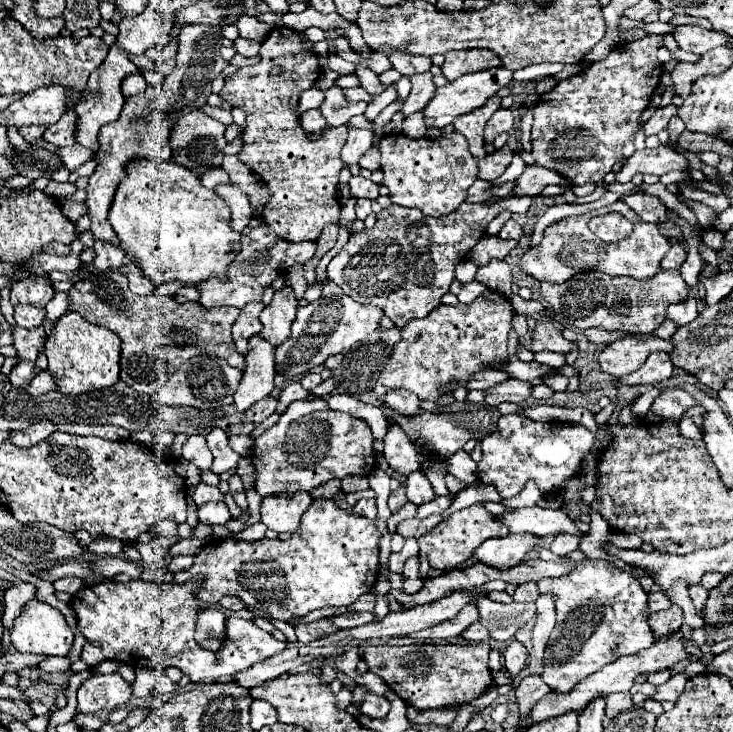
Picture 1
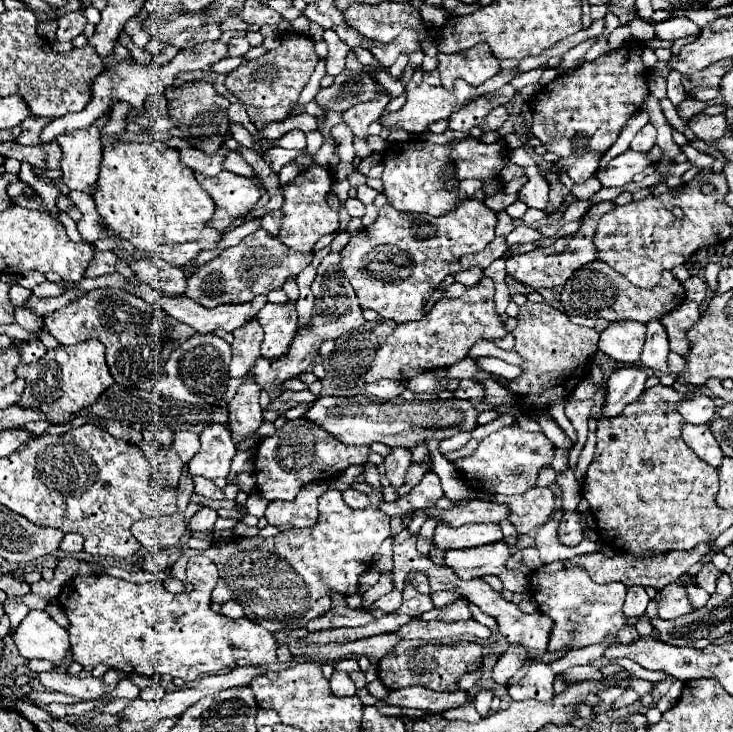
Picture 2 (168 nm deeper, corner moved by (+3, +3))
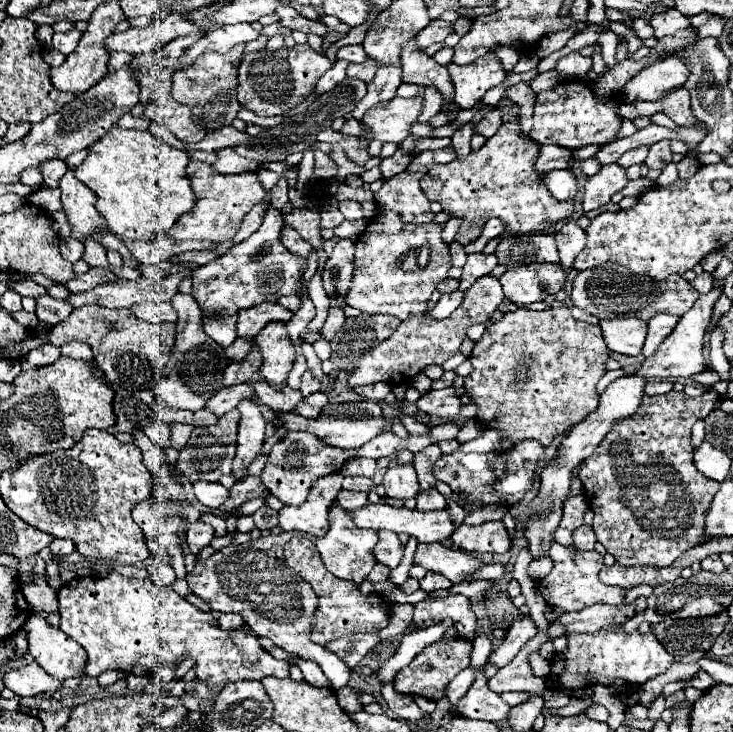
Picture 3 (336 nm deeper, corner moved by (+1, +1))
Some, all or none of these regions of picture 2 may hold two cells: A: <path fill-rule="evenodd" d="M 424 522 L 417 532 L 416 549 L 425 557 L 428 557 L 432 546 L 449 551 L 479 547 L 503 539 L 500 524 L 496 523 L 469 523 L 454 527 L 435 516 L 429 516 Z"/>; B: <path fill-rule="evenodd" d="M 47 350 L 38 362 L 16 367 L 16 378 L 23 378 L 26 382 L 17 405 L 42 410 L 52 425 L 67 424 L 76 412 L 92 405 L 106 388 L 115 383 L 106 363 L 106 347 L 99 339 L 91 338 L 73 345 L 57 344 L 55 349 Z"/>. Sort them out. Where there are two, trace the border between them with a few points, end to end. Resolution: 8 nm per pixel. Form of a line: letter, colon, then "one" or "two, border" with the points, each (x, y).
A: two, border (440, 521), (433, 530), (433, 545)
B: one

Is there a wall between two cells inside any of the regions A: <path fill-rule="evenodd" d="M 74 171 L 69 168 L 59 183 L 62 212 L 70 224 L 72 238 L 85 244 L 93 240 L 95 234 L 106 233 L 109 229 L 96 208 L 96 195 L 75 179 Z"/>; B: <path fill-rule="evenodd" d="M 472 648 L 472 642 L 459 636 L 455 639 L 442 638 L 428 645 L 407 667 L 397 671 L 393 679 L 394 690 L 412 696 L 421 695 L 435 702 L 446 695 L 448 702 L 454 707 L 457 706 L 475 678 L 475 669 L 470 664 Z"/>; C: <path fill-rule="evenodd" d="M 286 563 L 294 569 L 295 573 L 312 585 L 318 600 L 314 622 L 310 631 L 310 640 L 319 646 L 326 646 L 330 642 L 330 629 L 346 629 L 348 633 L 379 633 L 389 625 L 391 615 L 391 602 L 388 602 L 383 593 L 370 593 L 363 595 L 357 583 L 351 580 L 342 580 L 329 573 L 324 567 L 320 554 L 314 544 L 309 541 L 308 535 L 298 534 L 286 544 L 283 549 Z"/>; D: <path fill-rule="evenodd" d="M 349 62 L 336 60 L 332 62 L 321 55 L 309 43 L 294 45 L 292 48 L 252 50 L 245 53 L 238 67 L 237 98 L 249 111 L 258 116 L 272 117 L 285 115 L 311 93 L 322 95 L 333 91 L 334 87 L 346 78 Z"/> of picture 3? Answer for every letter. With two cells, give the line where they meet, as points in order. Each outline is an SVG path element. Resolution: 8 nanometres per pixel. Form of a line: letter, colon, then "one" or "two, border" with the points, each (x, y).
A: one
B: two, border (470, 666), (463, 669), (444, 687), (444, 694)
C: one
D: two, border (333, 62), (316, 82), (313, 88), (314, 91)

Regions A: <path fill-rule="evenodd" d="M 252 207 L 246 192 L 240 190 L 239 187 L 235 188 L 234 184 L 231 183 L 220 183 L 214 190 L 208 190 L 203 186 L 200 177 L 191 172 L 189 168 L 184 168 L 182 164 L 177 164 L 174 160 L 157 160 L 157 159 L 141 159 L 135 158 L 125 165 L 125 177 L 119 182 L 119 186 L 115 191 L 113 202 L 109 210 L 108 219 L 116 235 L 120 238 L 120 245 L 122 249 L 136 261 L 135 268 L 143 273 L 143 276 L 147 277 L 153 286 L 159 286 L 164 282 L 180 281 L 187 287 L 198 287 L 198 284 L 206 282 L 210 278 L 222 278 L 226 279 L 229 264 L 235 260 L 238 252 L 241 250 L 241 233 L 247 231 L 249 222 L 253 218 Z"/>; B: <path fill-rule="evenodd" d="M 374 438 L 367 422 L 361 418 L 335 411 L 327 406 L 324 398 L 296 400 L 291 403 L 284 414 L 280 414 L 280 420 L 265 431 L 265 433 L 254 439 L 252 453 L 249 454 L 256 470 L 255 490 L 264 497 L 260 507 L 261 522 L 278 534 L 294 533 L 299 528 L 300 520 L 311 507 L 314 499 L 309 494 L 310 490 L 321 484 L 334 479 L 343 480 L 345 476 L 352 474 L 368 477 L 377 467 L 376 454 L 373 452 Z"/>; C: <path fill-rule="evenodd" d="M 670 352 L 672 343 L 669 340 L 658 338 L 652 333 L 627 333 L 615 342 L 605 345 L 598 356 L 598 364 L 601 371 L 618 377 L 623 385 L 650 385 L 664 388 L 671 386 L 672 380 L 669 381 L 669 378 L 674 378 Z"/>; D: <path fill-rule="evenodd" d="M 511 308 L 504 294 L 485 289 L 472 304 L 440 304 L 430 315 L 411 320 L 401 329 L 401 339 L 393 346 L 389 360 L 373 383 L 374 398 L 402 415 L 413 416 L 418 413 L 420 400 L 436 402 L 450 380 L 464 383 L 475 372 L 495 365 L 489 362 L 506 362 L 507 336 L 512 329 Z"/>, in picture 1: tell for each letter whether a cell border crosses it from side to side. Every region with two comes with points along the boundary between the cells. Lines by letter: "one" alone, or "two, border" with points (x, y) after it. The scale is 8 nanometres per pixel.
A: two, border (213, 191), (226, 203), (230, 211), (229, 225), (240, 233)
B: two, border (308, 491), (298, 490), (290, 495), (277, 494), (264, 497)
C: two, border (669, 353), (662, 350), (653, 351), (640, 367), (620, 379)
D: two, border (382, 399), (394, 388), (410, 390), (420, 399)

